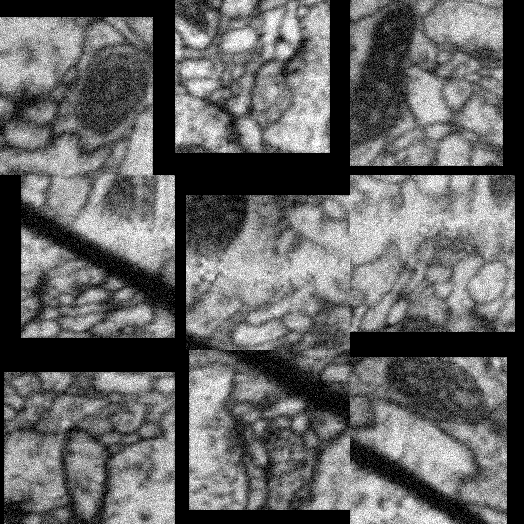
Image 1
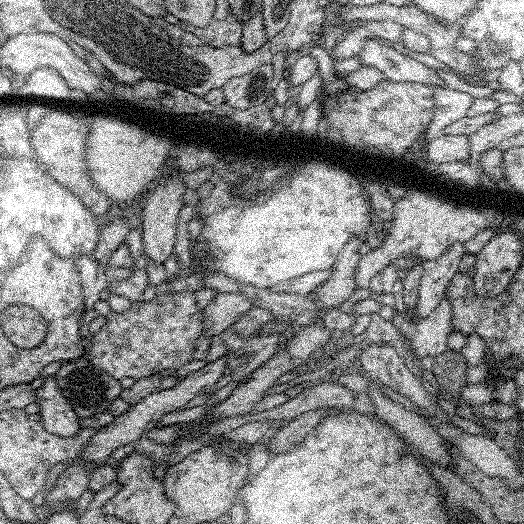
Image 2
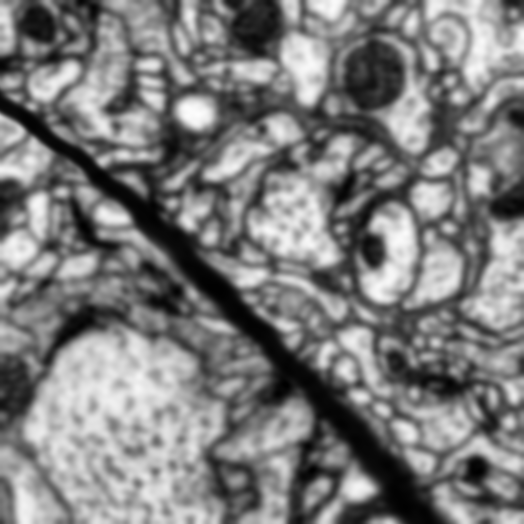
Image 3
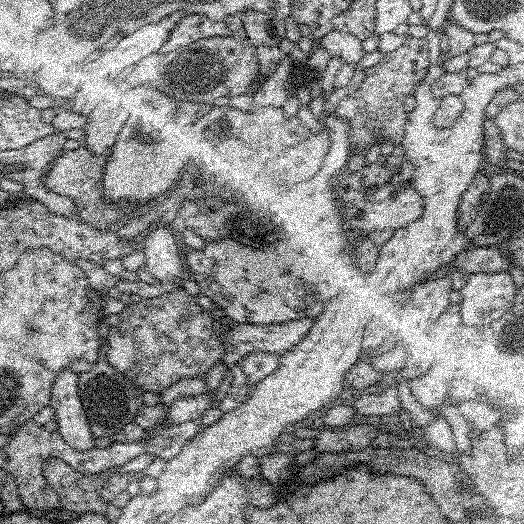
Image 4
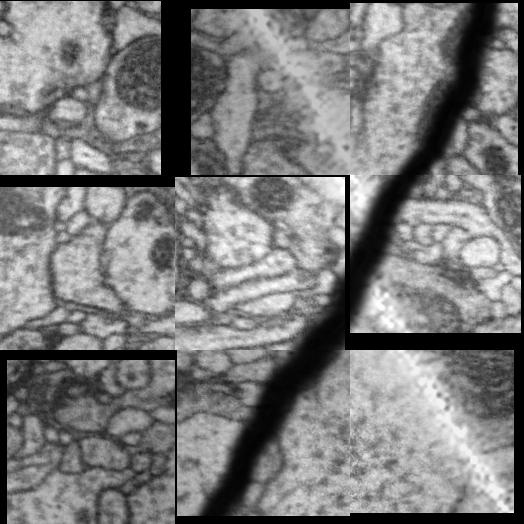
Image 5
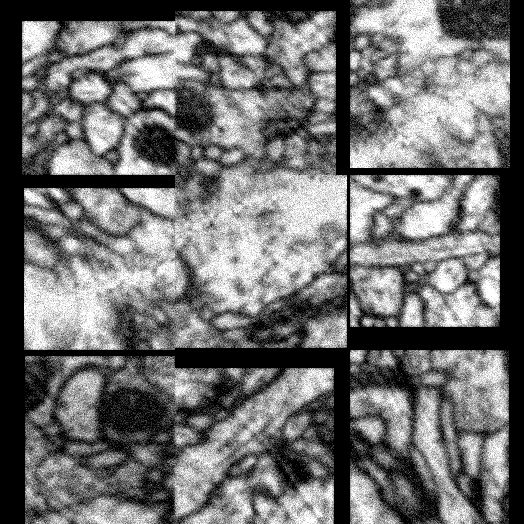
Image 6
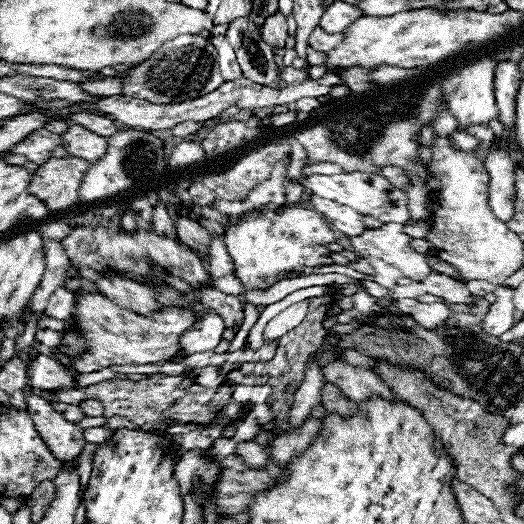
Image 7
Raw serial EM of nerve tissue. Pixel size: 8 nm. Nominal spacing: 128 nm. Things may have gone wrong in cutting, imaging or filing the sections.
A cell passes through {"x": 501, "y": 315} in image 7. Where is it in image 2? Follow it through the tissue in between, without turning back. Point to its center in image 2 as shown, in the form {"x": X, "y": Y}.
{"x": 433, "y": 337}

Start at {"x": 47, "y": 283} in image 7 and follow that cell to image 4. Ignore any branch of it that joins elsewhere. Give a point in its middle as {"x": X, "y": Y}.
{"x": 97, "y": 276}

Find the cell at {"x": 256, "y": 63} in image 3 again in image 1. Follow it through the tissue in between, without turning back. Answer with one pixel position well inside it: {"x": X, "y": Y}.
{"x": 234, "y": 41}

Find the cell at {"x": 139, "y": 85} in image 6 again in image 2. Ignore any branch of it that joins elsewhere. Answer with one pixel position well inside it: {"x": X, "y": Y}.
{"x": 22, "y": 54}

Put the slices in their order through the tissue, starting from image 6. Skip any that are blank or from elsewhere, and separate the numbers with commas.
6, 4, 2, 7, 1, 5, 3

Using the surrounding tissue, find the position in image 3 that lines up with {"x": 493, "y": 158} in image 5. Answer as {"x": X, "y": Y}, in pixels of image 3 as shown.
{"x": 4, "y": 144}

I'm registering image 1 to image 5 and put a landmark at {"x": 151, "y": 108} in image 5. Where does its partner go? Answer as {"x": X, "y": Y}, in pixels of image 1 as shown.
{"x": 99, "y": 132}

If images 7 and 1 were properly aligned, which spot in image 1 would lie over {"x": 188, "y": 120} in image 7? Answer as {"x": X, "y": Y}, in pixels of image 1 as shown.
{"x": 127, "y": 148}

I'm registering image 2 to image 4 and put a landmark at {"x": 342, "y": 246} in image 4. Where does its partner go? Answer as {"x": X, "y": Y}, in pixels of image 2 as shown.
{"x": 366, "y": 196}

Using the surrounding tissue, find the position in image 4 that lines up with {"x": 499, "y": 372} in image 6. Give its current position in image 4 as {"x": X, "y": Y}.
{"x": 478, "y": 365}

